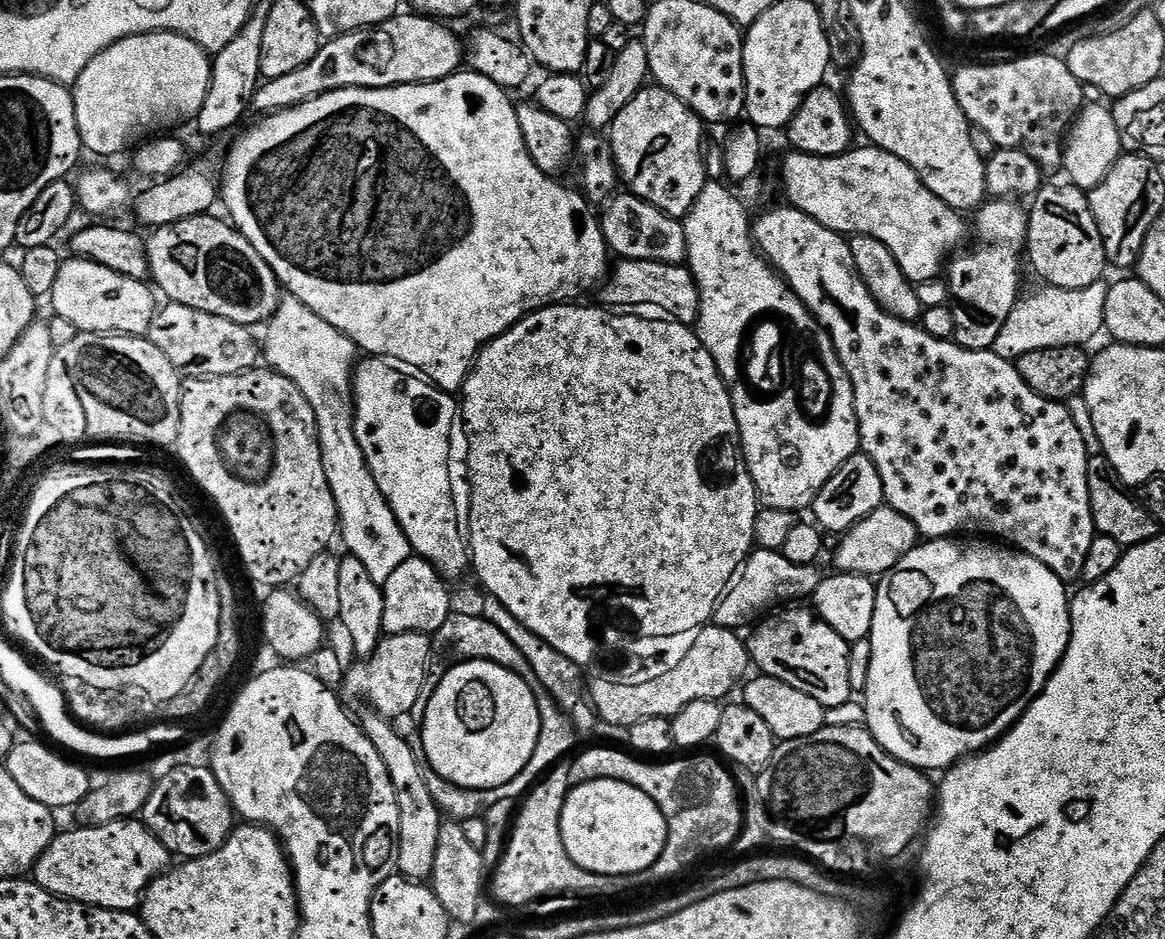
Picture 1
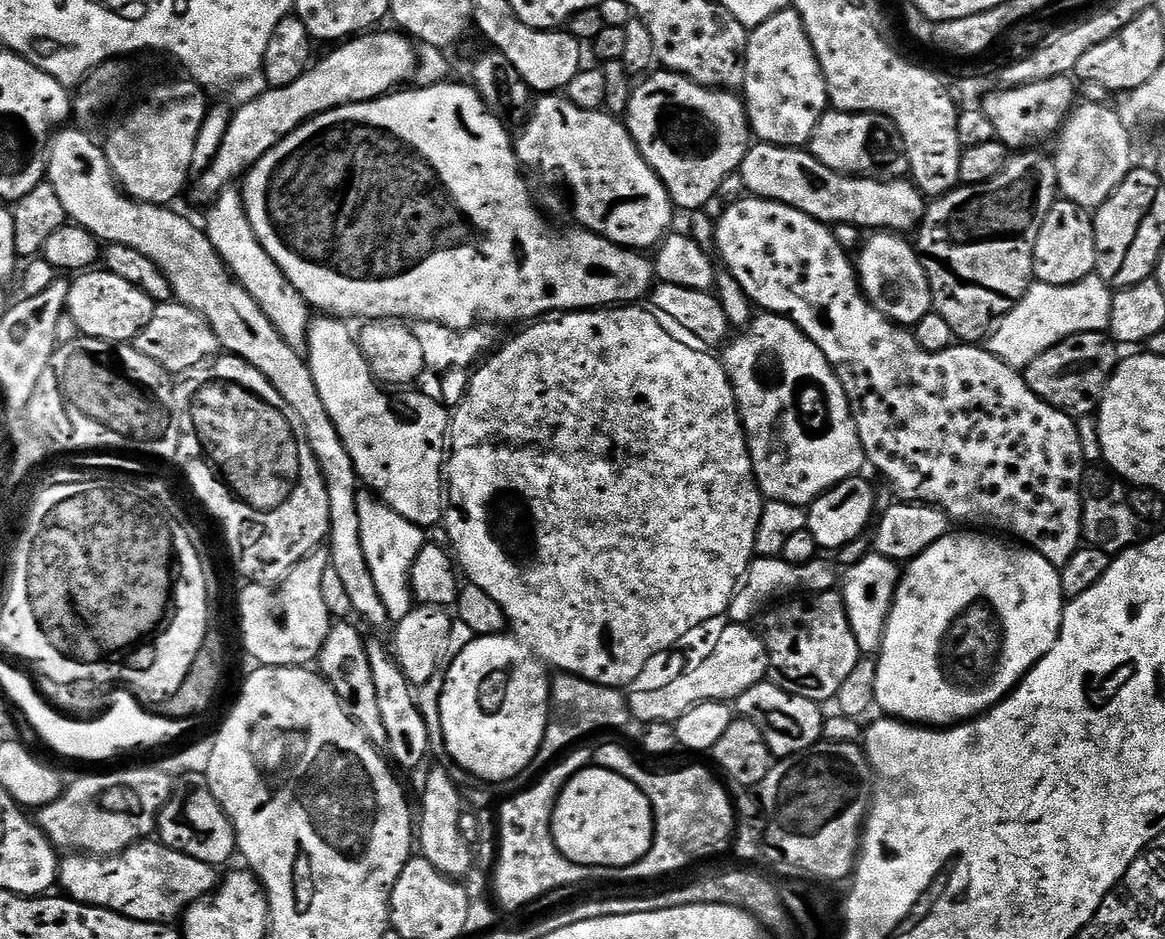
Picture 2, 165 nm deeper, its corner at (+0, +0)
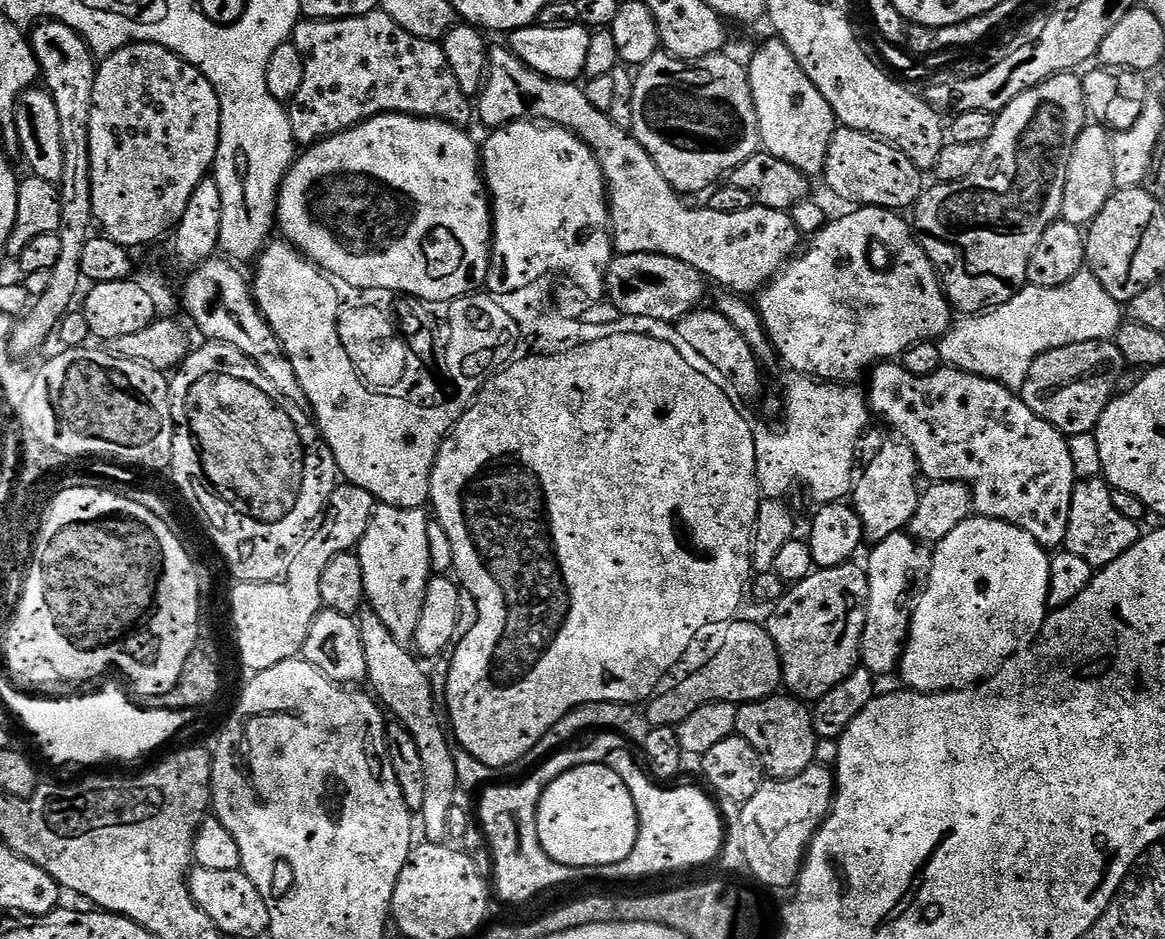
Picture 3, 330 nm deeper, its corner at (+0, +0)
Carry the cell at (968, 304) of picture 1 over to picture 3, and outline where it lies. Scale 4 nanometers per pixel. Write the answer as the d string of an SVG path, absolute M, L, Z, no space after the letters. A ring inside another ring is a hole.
M1058 72L1054 78L1026 90L1026 94L1018 94L1014 102L1010 102L997 115L994 122L994 134L985 142L982 163L970 178L962 178L962 182L950 182L942 184L933 183L933 188L921 191L920 199L914 205L916 212L916 224L914 220L914 235L919 240L922 250L930 258L930 262L936 268L941 284L944 285L944 295L948 297L949 304L960 314L980 314L985 310L996 308L1000 304L1010 302L1025 285L1028 284L1028 271L1030 270L1030 258L1038 246L1042 234L1056 220L1061 219L1063 210L1063 195L1066 194L1067 170L1070 166L1071 154L1082 134L1085 125L1089 123L1090 113L1087 100L1083 94L1083 82L1076 72Z

